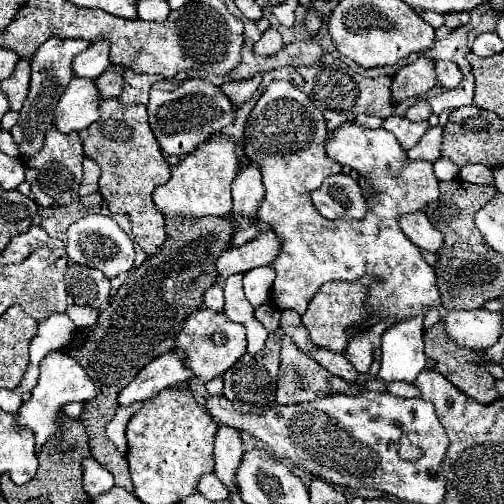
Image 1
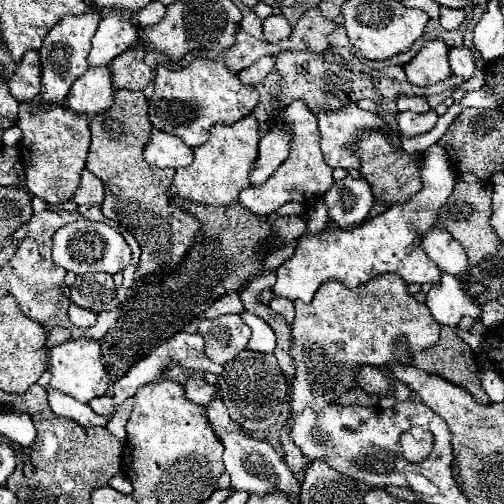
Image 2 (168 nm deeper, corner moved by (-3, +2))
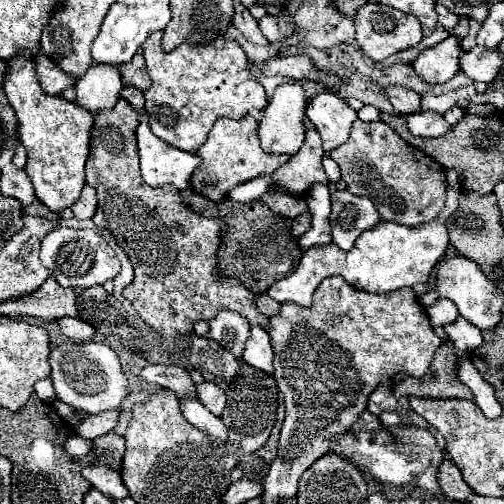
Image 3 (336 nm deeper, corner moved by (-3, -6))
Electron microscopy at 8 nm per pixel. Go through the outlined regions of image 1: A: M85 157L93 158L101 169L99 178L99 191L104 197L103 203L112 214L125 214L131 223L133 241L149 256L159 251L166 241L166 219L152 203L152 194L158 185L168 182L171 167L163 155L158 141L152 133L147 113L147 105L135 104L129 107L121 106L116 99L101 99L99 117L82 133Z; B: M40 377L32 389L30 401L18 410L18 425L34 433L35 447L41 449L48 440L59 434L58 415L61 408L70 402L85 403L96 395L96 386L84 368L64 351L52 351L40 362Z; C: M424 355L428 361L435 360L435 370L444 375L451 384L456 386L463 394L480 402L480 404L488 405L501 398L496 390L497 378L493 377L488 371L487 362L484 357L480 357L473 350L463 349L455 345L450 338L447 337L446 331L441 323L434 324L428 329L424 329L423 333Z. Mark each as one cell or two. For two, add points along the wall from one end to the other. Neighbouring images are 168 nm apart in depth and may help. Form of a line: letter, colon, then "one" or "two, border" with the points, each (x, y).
A: one
B: one
C: one

